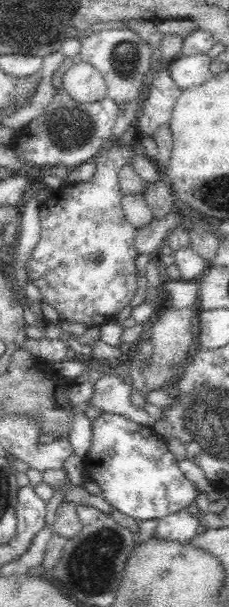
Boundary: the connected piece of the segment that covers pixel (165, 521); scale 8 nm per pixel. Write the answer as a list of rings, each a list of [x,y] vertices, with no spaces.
[[[186,507],[175,514],[169,514],[166,518],[156,520],[158,526],[154,531],[154,538],[173,542],[190,542],[197,535],[195,530],[200,526],[203,512],[199,511],[197,514],[197,517],[192,516]]]

